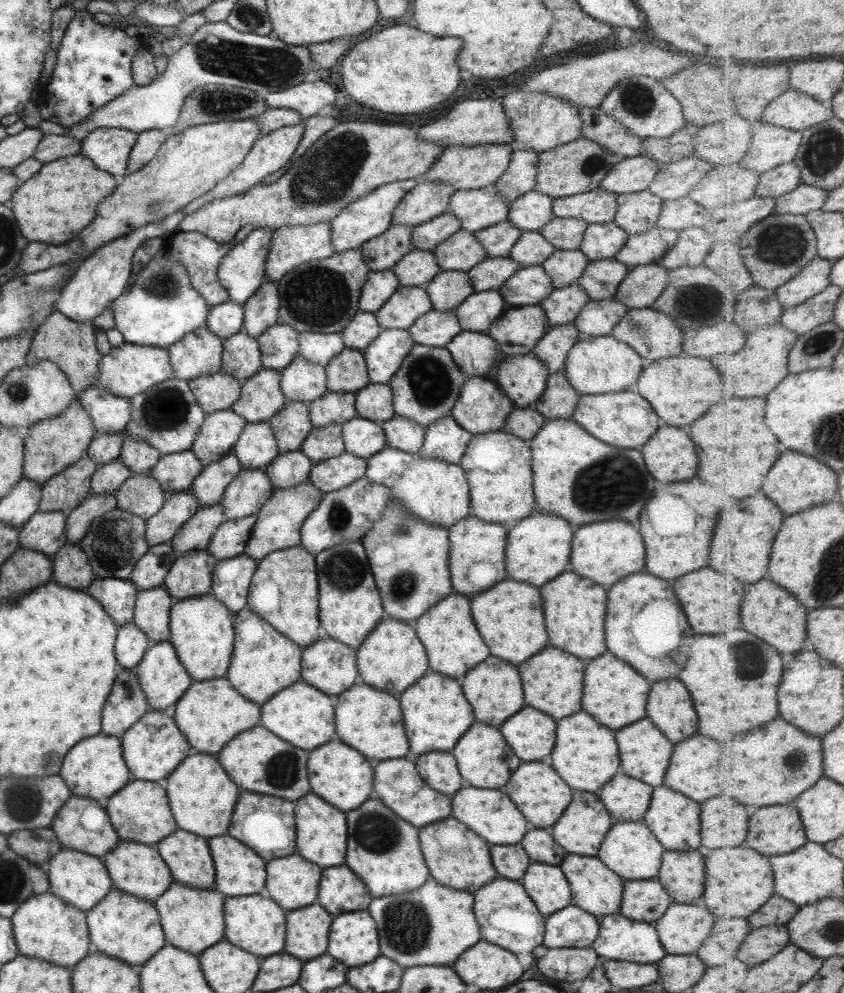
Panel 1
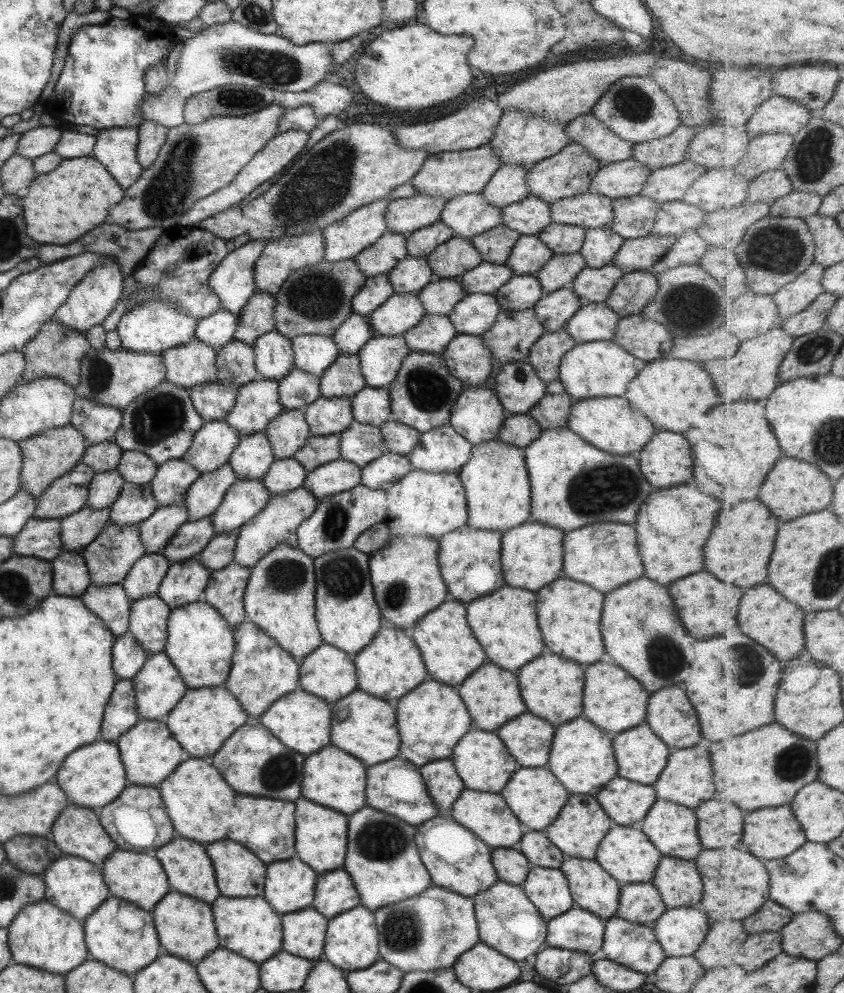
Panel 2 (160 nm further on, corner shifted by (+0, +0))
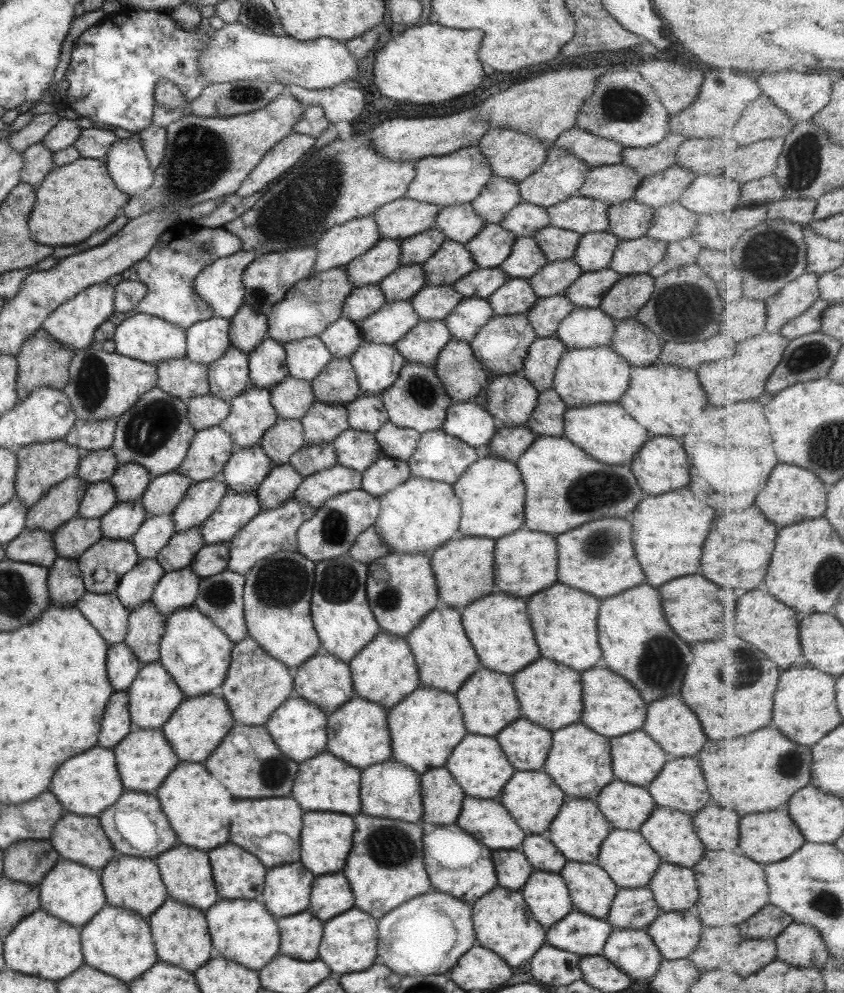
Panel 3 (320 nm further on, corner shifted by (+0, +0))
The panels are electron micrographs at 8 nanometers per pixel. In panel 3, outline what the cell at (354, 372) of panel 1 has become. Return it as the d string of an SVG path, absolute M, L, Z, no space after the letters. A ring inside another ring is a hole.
M346 357L331 358L310 382L315 402L341 405L360 396L355 371Z

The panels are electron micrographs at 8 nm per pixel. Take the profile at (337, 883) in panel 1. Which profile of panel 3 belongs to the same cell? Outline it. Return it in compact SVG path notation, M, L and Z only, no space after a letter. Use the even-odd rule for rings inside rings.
M341 872L315 877L310 890L306 912L322 923L354 908L354 897Z

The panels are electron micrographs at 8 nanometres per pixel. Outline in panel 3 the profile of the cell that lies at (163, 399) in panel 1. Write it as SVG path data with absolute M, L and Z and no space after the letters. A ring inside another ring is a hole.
M155 386L141 395L135 405L116 417L110 449L115 454L118 465L137 464L143 467L152 479L157 475L176 471L183 462L194 435L195 431L191 429L187 418L187 406L181 399L166 394Z

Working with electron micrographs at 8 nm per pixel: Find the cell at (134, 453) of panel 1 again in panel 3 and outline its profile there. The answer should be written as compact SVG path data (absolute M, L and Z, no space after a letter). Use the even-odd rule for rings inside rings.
M128 463L118 465L108 483L113 487L116 502L119 503L139 500L150 480L143 467Z

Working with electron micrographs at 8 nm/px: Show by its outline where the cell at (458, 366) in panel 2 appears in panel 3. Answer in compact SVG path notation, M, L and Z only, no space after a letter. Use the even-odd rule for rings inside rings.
M448 340L439 351L433 369L452 403L474 399L487 384L486 372L473 356L469 342Z

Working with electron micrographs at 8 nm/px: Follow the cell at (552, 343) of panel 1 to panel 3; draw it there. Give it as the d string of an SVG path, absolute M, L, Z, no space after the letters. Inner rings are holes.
M553 336L536 338L529 346L522 364L521 374L537 393L552 388L557 363L566 348Z

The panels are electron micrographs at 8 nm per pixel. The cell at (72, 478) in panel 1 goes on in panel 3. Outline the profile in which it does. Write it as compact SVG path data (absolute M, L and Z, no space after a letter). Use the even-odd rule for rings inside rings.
M76 474L52 486L28 508L24 518L24 529L54 531L78 514L78 506L84 495L87 482Z

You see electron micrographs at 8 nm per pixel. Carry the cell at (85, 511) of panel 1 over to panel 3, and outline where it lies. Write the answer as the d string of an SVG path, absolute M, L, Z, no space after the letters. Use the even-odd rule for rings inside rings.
M76 515L53 533L53 546L57 557L77 560L93 543L102 538L98 518Z

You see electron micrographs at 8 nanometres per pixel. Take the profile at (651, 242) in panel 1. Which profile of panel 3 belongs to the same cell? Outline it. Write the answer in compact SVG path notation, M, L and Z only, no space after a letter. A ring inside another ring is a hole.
M646 235L627 241L618 241L608 268L622 276L648 274L664 257L667 242Z

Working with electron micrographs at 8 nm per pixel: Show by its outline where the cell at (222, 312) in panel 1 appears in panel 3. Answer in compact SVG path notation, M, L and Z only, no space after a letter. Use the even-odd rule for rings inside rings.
M212 316L204 321L194 322L184 330L184 356L191 362L207 366L216 362L231 347L228 330L228 320L224 318Z

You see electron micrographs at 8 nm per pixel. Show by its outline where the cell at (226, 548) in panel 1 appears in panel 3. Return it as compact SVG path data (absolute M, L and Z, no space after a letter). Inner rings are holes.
M227 543L203 544L188 567L193 574L204 579L225 570L227 561Z

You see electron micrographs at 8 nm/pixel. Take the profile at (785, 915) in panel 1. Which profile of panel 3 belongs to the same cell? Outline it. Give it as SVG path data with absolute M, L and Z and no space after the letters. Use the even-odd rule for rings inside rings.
M769 904L761 914L755 914L749 921L742 922L740 928L744 939L773 939L794 923L793 916L780 907Z

